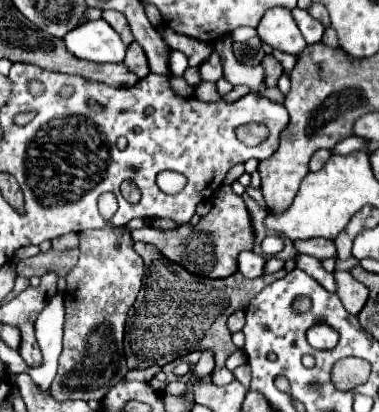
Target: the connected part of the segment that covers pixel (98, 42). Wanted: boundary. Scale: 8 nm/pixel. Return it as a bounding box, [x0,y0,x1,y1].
[64,21,126,63]

